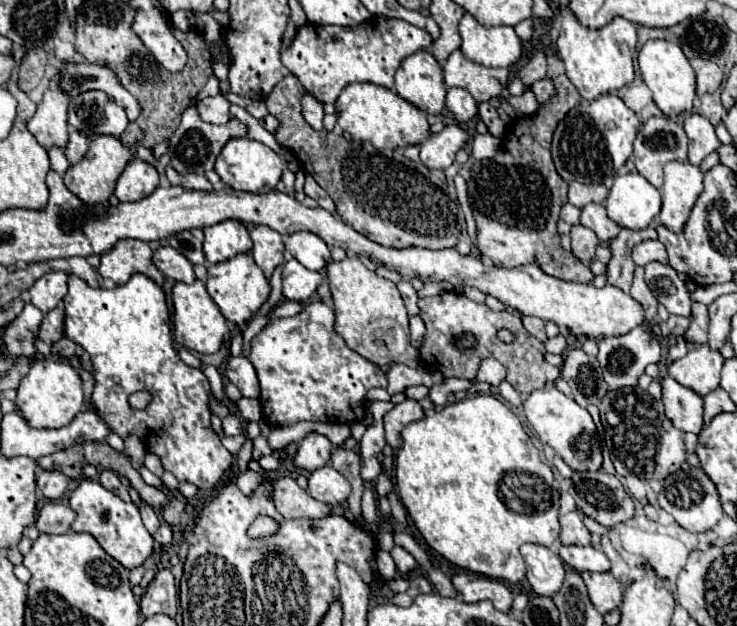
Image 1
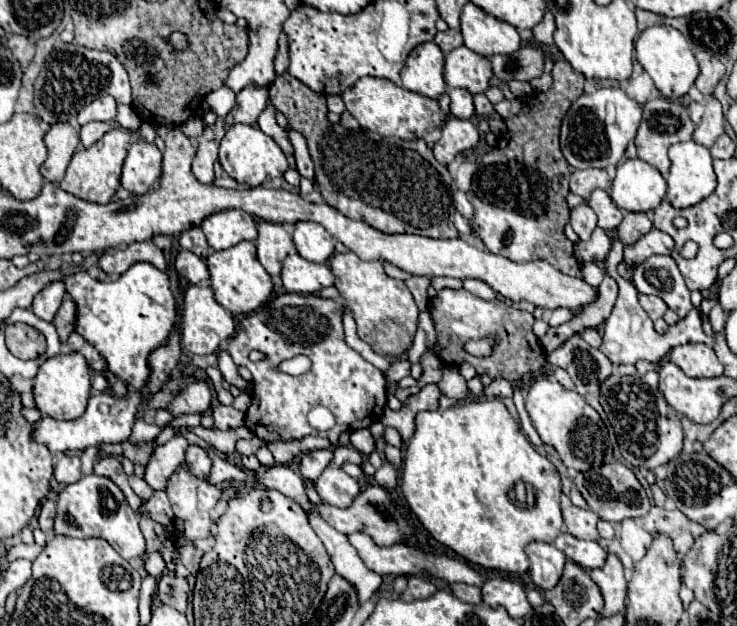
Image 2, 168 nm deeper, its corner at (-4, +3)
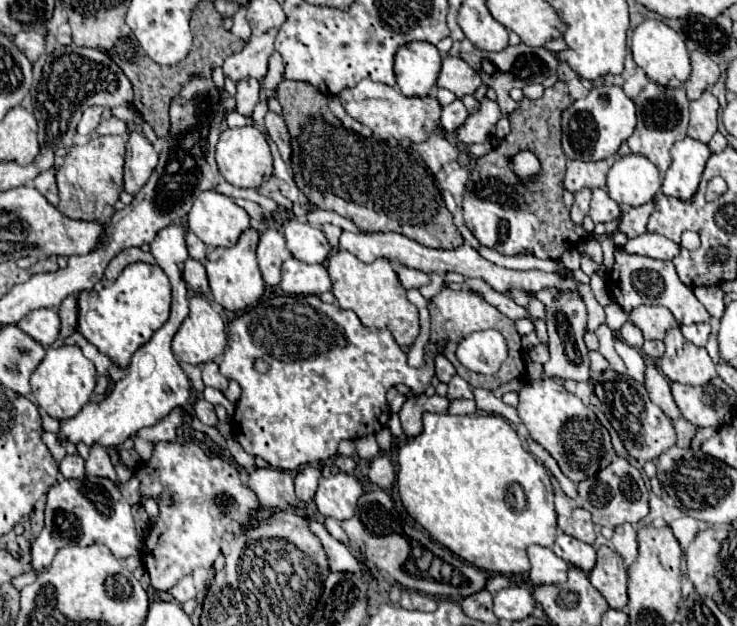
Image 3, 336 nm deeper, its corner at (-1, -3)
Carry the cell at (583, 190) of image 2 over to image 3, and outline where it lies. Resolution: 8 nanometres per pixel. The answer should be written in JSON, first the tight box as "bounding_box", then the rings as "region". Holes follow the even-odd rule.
{"bounding_box":[565,159,609,193],"region":[[[605,159],[597,163],[585,163],[585,161],[567,161],[567,171],[565,171],[565,189],[571,193],[577,193],[581,187],[605,187],[609,165]]]}

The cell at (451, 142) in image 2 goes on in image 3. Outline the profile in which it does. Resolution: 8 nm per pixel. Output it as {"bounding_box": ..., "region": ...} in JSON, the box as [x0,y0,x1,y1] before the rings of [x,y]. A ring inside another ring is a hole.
{"bounding_box":[457,99,501,145],"region":[[[481,99],[481,107],[477,113],[469,115],[467,121],[457,129],[457,137],[465,145],[473,143],[485,143],[495,133],[495,123],[501,119],[501,111],[497,101],[493,99]]]}

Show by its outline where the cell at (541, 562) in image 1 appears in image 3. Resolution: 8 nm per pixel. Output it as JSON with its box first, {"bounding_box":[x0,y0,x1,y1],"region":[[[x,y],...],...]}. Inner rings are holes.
{"bounding_box":[527,545,569,585],"region":[[[531,545],[527,553],[529,553],[529,561],[531,561],[529,577],[535,585],[555,585],[555,583],[567,581],[569,563],[565,563],[561,557],[557,557],[549,547]]]}

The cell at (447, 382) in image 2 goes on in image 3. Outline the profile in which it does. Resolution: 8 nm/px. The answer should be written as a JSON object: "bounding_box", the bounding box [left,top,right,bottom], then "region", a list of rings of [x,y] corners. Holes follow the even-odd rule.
{"bounding_box":[447,375,473,401],"region":[[[453,375],[449,381],[449,391],[447,391],[447,399],[455,401],[455,399],[471,399],[473,391],[469,387],[469,383],[465,379],[461,379],[459,375]]]}

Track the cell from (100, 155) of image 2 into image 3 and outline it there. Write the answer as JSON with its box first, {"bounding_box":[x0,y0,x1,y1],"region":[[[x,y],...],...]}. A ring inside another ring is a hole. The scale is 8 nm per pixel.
{"bounding_box":[57,135,125,223],"region":[[[99,135],[89,139],[85,145],[71,147],[71,153],[63,159],[63,165],[57,167],[57,189],[59,189],[59,211],[69,219],[81,221],[99,221],[107,223],[115,213],[115,201],[123,191],[123,159],[125,159],[125,137],[121,135]]]}

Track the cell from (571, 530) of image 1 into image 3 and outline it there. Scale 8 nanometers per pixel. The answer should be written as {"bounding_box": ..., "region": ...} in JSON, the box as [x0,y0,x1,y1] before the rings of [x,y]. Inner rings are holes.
{"bounding_box":[557,507,595,543],"region":[[[577,507],[571,511],[569,517],[557,517],[557,523],[559,523],[559,529],[575,539],[581,539],[585,543],[593,543],[595,541],[595,525],[591,521],[591,515],[589,511]]]}

